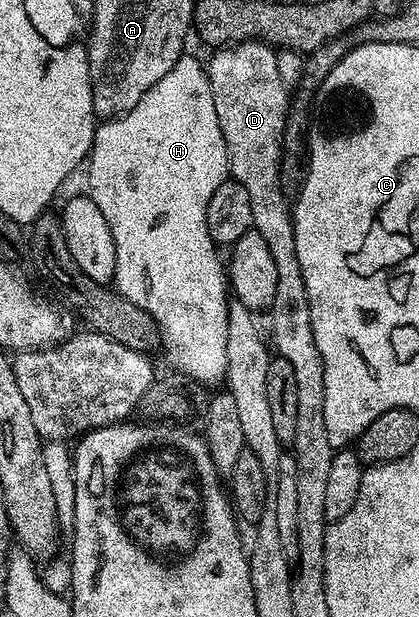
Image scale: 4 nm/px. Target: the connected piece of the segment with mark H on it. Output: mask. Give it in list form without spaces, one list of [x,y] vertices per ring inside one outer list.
[[[190,53],[182,54],[177,63],[169,70],[167,77],[163,77],[125,115],[119,115],[116,119],[102,122],[93,132],[93,149],[89,152],[87,168],[89,167],[89,198],[99,205],[99,213],[103,213],[107,225],[111,225],[111,237],[115,237],[115,280],[116,290],[122,299],[139,305],[157,322],[163,343],[173,347],[169,351],[169,363],[177,371],[198,379],[201,383],[221,383],[227,369],[227,321],[229,320],[230,292],[227,290],[227,279],[223,274],[223,259],[217,256],[218,244],[213,242],[211,233],[207,229],[207,205],[226,179],[230,178],[229,158],[227,157],[227,145],[223,141],[223,133],[219,129],[219,117],[215,117],[215,101],[211,97],[211,85],[209,84],[209,72],[206,64],[201,63]]]

